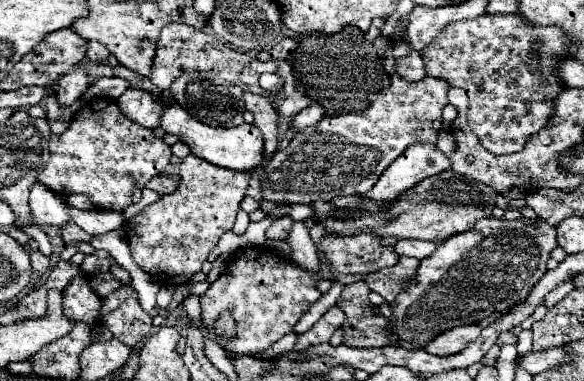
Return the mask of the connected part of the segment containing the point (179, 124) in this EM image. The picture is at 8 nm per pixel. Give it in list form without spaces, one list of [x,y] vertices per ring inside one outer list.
[[[166,102],[162,116],[160,116],[160,128],[166,134],[178,136],[180,142],[186,142],[194,156],[206,158],[212,164],[230,168],[230,170],[254,170],[264,160],[264,144],[262,134],[252,124],[240,124],[234,128],[212,128],[198,120],[194,120],[188,112],[184,112],[178,102]]]

